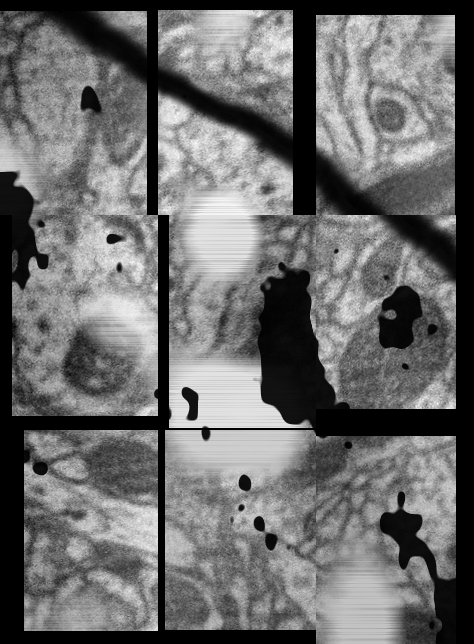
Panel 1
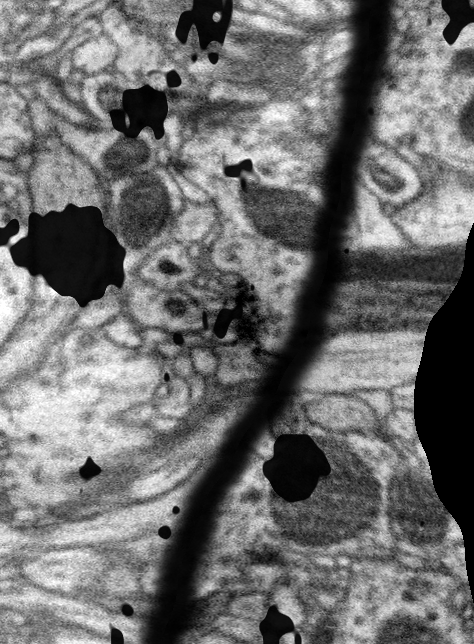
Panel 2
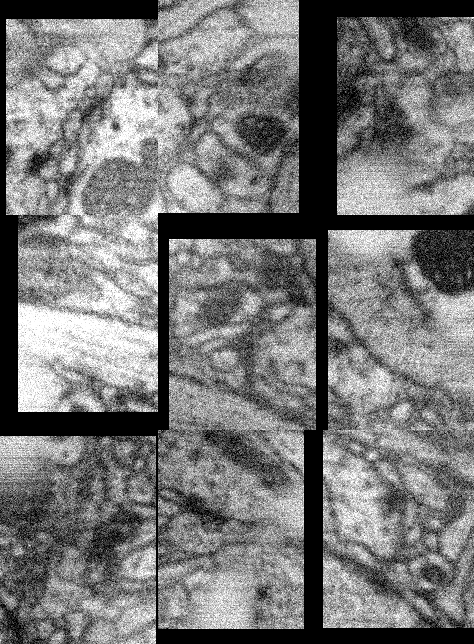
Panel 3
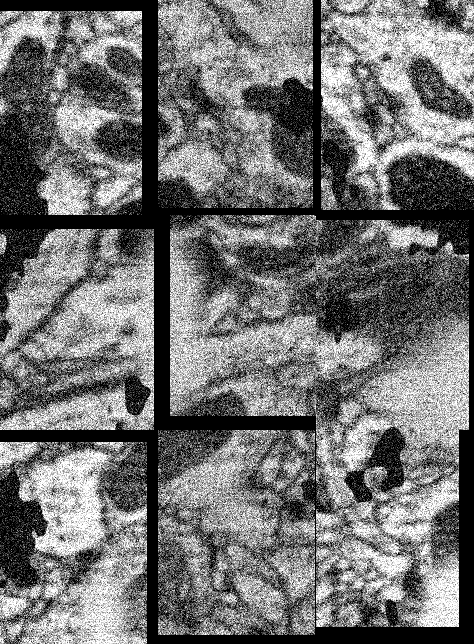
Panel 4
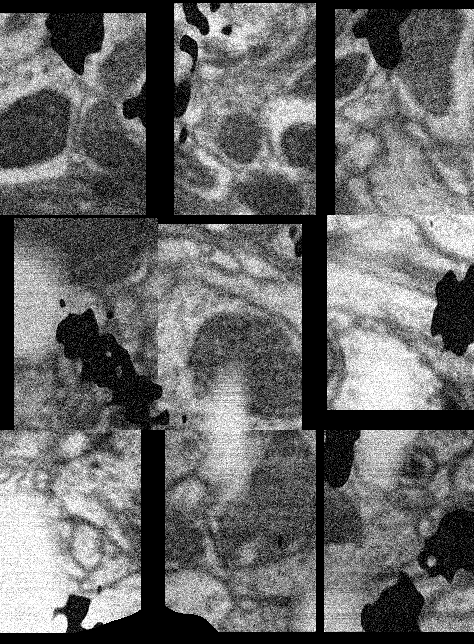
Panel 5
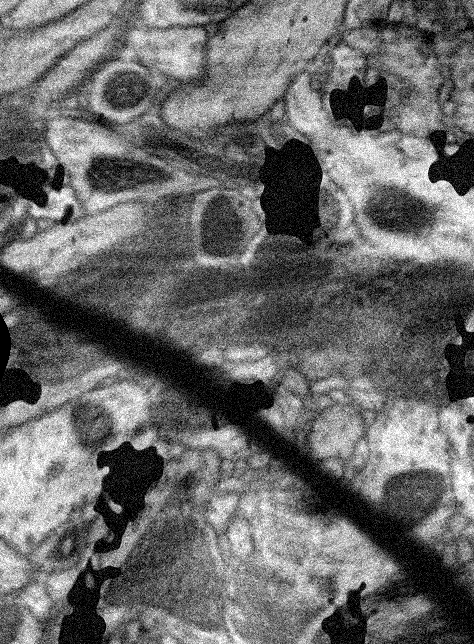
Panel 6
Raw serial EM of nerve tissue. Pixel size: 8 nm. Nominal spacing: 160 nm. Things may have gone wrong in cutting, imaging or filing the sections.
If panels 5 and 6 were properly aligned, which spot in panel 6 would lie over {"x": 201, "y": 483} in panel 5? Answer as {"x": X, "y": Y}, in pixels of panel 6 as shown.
{"x": 242, "y": 545}

